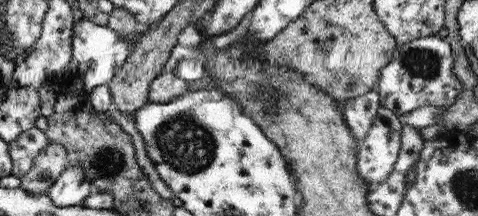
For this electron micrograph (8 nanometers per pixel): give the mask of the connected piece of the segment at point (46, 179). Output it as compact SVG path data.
M58 143L49 145L36 157L30 171L20 178L20 189L33 196L46 194L68 166L67 150Z

